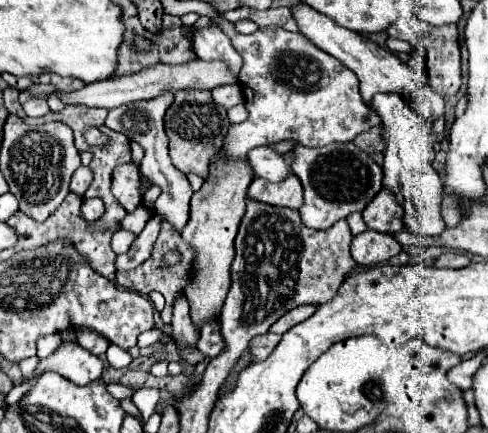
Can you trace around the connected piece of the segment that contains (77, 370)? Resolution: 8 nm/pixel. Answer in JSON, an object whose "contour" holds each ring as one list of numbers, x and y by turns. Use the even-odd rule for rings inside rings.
{"contour":[[61,344,61,348,51,358,41,360,35,374,47,372,47,370,55,370,61,376,65,376,67,380,71,380,79,386,85,386,85,384,91,384,101,378,103,360,89,354,79,344]]}

